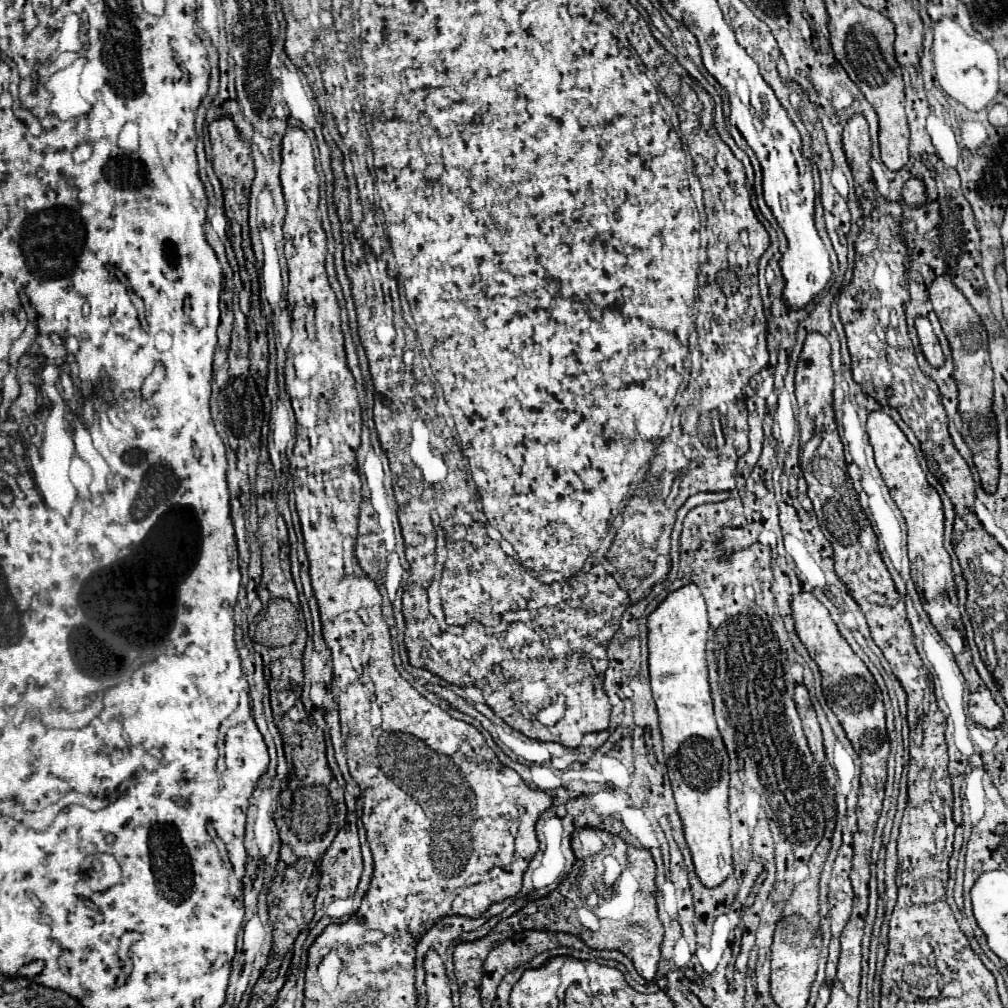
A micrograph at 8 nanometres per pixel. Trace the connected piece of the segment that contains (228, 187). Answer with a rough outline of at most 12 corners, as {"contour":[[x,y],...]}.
{"contour":[[234,121],[210,125],[212,165],[226,211],[248,237],[250,147]]}

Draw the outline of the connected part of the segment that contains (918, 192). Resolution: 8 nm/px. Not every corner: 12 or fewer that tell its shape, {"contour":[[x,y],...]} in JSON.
{"contour":[[918,177],[902,187],[902,199],[908,207],[926,203],[926,187]]}

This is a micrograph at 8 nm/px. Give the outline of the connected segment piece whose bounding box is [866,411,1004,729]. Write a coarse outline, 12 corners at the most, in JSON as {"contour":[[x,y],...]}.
{"contour":[[882,411],[868,415],[874,459],[908,525],[924,611],[988,729],[1004,713],[972,665],[944,547],[944,507],[914,447]]}

